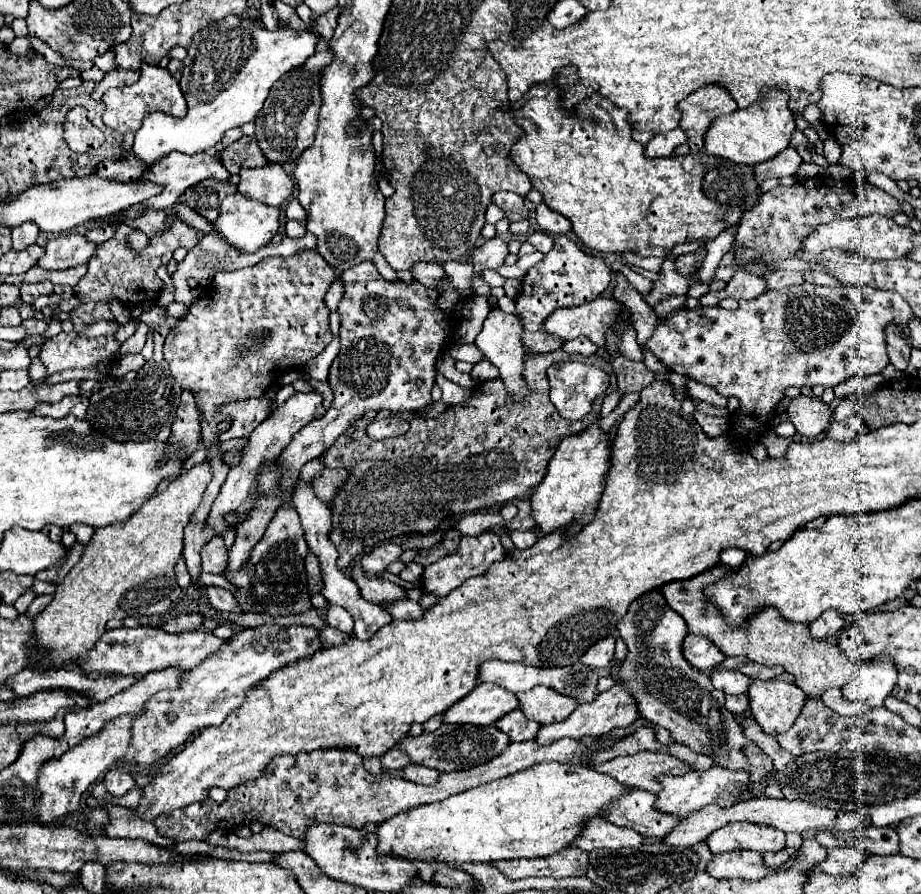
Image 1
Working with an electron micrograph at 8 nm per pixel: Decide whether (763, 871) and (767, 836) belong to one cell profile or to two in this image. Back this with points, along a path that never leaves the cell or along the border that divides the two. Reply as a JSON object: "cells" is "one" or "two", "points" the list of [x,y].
{"cells":"two","points":[[713,855],[728,853],[729,851],[735,851],[735,849],[746,849],[749,851],[756,851],[762,854]]}

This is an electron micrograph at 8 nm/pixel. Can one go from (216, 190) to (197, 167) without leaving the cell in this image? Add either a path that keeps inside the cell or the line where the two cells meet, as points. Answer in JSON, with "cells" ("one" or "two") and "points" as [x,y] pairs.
{"cells":"two","points":[[180,200],[180,198],[183,196],[183,193],[189,187],[191,187],[191,185],[196,185],[201,181],[206,181],[207,179],[229,181]]}

